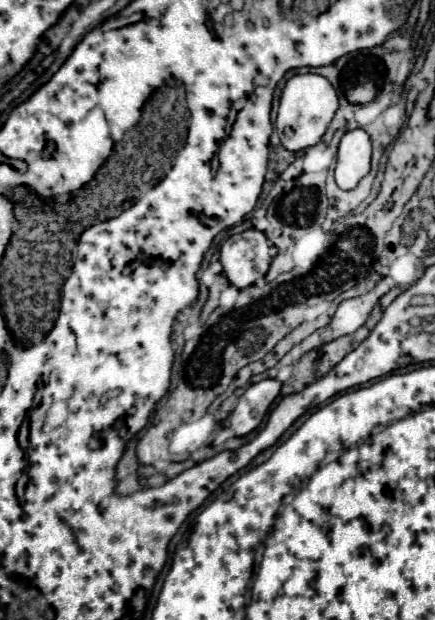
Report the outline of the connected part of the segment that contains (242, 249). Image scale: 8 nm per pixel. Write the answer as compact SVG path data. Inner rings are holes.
M245 230L231 236L221 246L219 260L223 264L225 278L237 288L247 288L267 274L271 264L271 246L263 232Z

